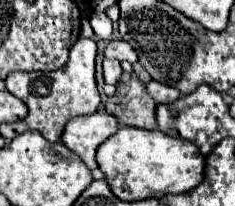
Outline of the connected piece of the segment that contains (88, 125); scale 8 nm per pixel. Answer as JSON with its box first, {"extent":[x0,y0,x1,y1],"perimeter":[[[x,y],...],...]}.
{"extent":[61,109,119,169],"perimeter":[[[99,109],[95,115],[83,115],[83,117],[71,119],[61,135],[61,141],[71,151],[75,151],[89,169],[95,169],[97,147],[107,137],[111,137],[117,129],[119,129],[119,121],[111,117],[111,113],[105,113],[103,109]]]}

